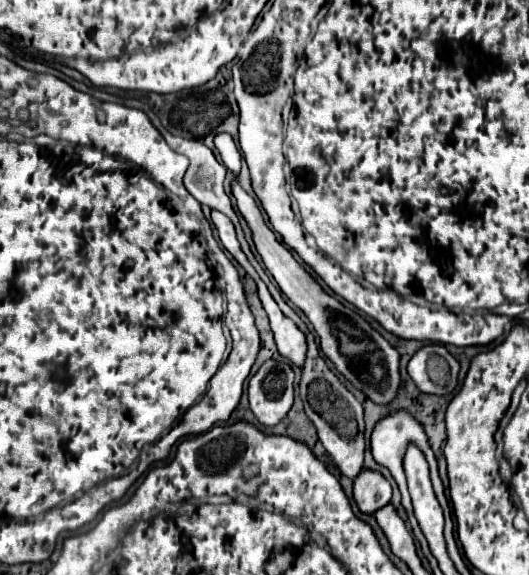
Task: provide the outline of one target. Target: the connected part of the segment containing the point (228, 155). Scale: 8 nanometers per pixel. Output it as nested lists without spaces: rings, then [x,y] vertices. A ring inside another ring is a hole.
[[[220,133],[220,135],[214,139],[214,143],[216,143],[216,149],[218,149],[224,165],[226,165],[228,169],[232,169],[232,171],[238,173],[238,171],[240,171],[240,161],[242,161],[242,157],[240,157],[240,151],[236,149],[232,137],[230,137],[228,133]]]

